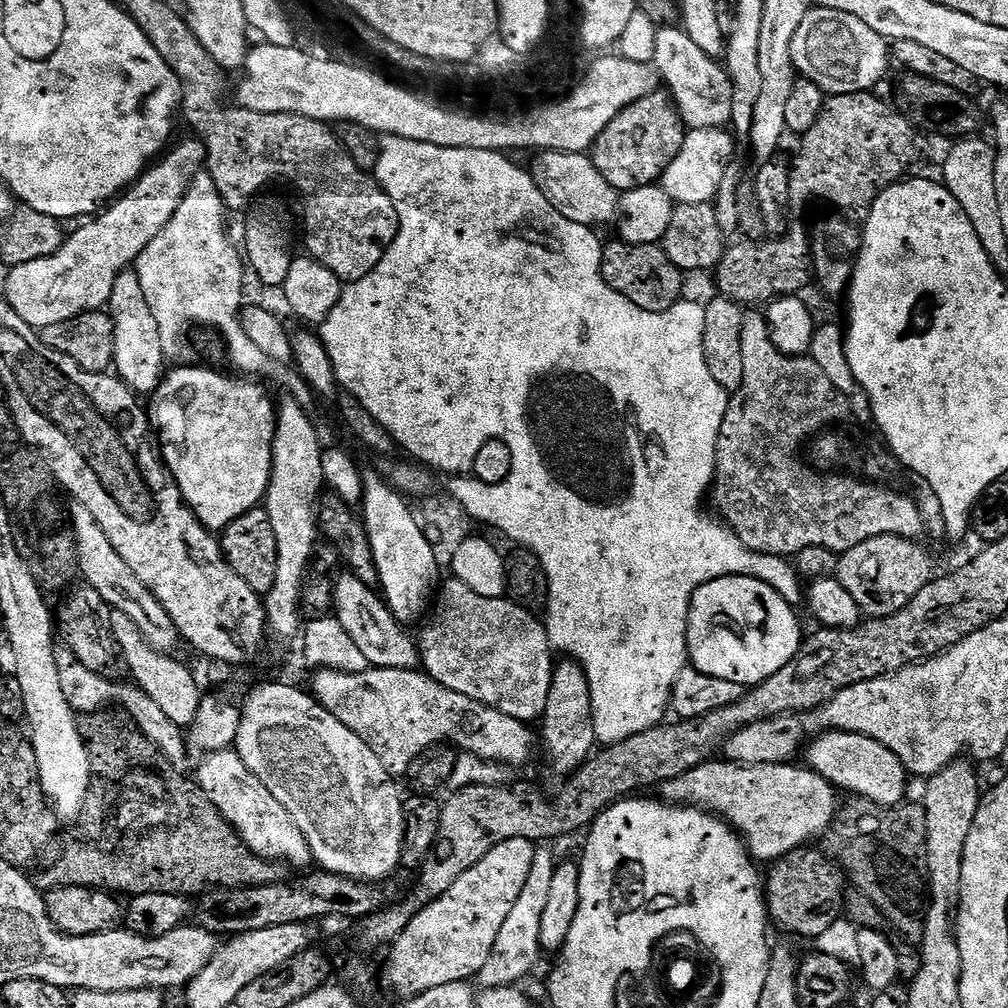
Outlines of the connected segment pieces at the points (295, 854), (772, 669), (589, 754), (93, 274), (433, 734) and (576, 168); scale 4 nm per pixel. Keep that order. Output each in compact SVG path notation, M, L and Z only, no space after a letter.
M235 750L214 752L200 768L198 783L223 815L236 827L236 833L243 838L248 848L264 860L283 861L296 868L307 869L313 863L312 846L290 810L253 773L240 753Z
M723 576L702 585L694 594L692 612L688 615L688 654L691 667L714 678L726 678L726 682L738 682L745 686L766 682L800 655L800 620L788 604L791 604L789 597L752 576Z
M577 662L567 663L557 663L556 674L550 692L550 702L542 717L542 725L544 724L544 736L542 732L542 738L543 741L545 738L548 742L548 750L552 754L553 766L562 775L570 775L569 777L571 777L573 774L579 773L593 759L594 753L597 751L598 729L596 726L596 701L592 694L592 683L588 680L588 675L584 672L583 665Z
M197 140L173 147L123 195L111 201L107 210L81 223L84 225L73 236L71 233L54 254L15 265L9 271L12 273L4 284L3 295L22 322L39 330L66 322L83 312L101 311L111 301L118 278L129 271L150 242L162 234L186 198L193 180L205 167L206 148Z
M370 666L364 672L339 672L333 668L327 668L323 671L322 675L316 674L316 677L313 678L312 685L310 685L310 691L312 695L320 701L322 707L326 710L330 710L330 714L334 714L334 718L338 718L338 722L342 722L347 728L354 730L354 734L358 734L367 744L369 744L369 746L380 756L380 761L382 761L382 763L388 767L389 772L393 774L401 774L400 772L406 771L408 767L409 771L429 748L435 748L445 742L455 746L457 749L463 750L465 753L467 753L466 751L473 752L473 754L476 755L473 757L479 758L481 761L502 764L505 766L511 766L511 764L524 764L536 752L536 738L538 742L537 733L535 736L535 734L528 729L531 727L529 727L525 721L519 720L518 718L510 718L510 714L502 714L498 710L494 710L482 702L466 698L466 694L458 694L454 690L442 686L435 678L420 670L413 670L410 668L374 668Z
M540 152L534 175L552 203L574 222L597 226L615 221L622 212L622 196L600 172L591 155L582 152Z

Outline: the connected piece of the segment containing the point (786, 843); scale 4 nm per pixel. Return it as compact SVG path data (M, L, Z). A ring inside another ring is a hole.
M713 758L686 774L678 774L670 782L659 785L658 792L665 801L703 808L727 821L744 837L757 861L783 860L791 852L811 845L836 820L837 789L807 766L786 764L737 764L727 758Z

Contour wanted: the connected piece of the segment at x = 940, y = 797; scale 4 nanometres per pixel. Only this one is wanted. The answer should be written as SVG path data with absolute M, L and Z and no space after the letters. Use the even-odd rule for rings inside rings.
M961 758L927 781L926 805L929 812L929 826L926 835L926 843L928 842L926 863L933 885L941 884L942 887L948 888L961 879L965 848L982 807L980 776L976 773L975 767L977 768L975 763Z

